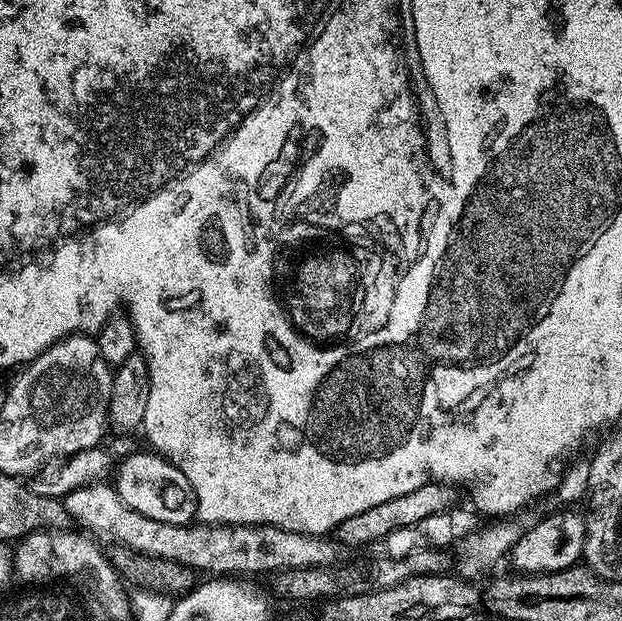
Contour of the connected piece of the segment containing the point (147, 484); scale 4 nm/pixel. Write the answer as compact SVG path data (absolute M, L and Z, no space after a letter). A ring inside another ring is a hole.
M145 451L134 452L117 461L112 483L118 497L132 510L145 514L147 518L156 518L156 522L190 524L198 510L198 499L188 478L169 460L153 451Z

